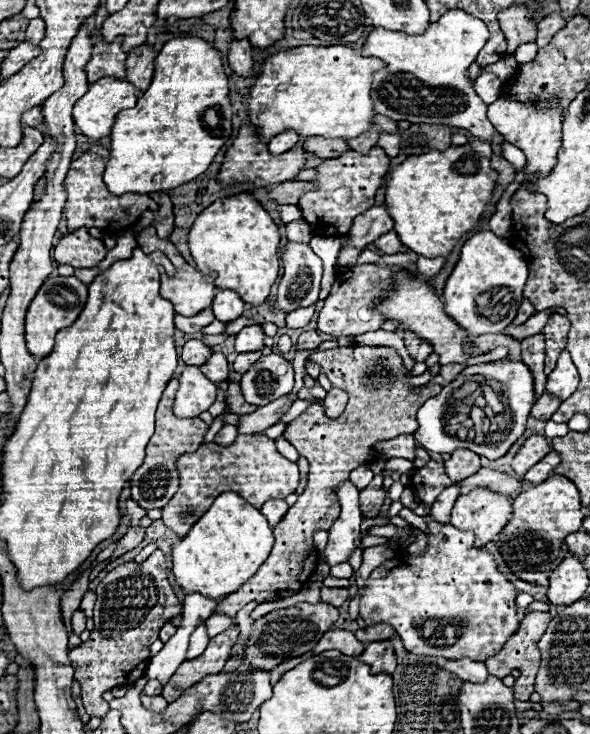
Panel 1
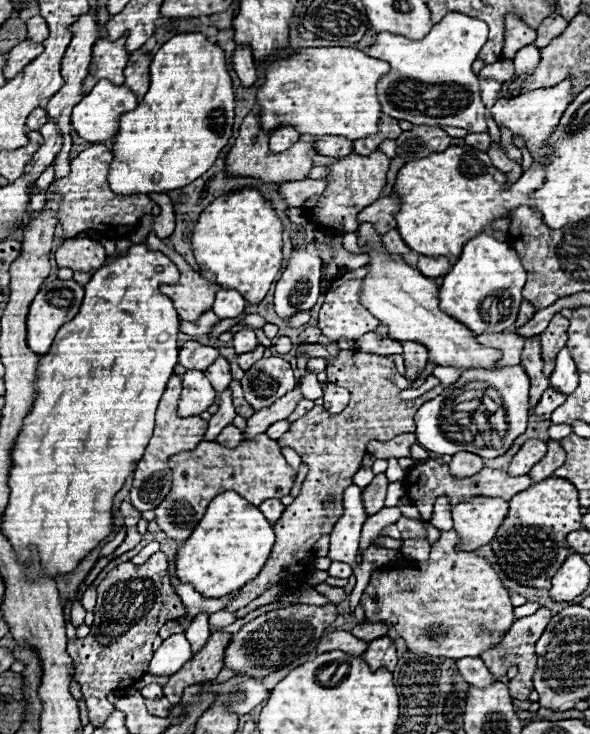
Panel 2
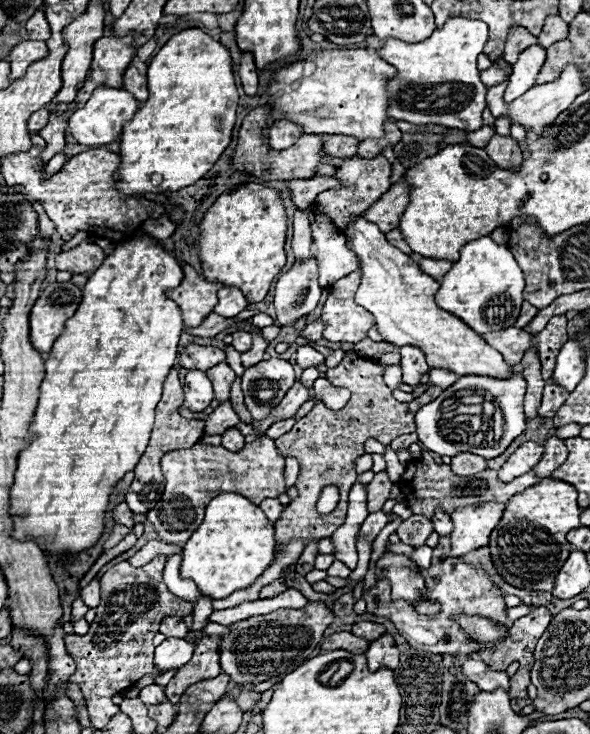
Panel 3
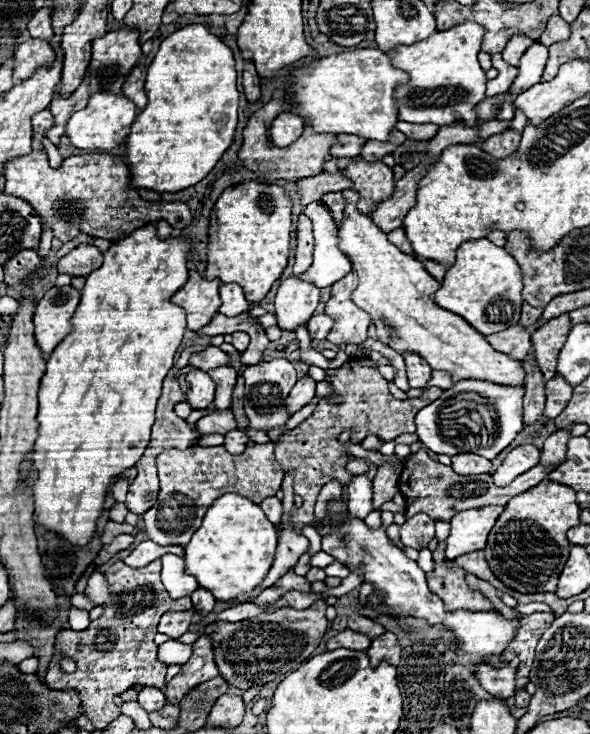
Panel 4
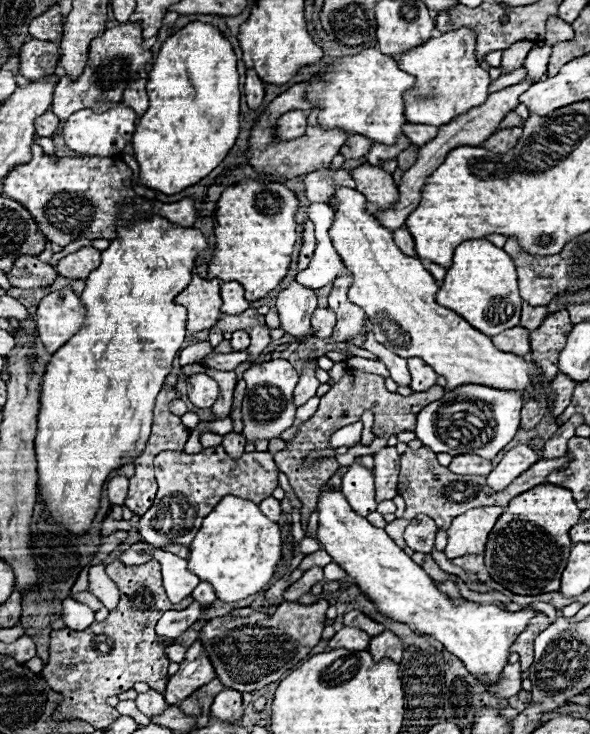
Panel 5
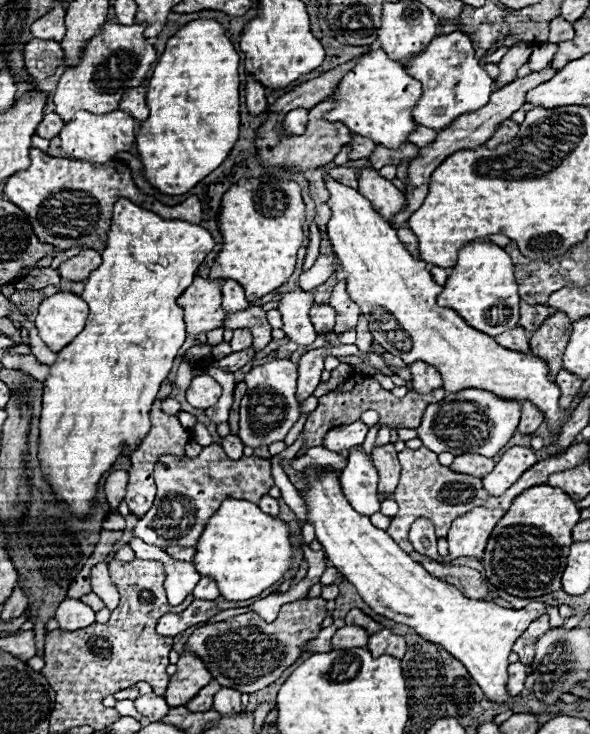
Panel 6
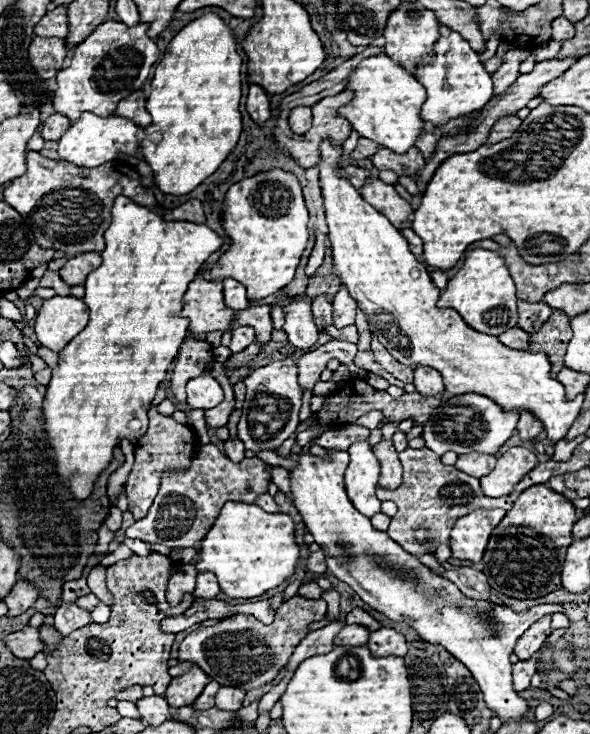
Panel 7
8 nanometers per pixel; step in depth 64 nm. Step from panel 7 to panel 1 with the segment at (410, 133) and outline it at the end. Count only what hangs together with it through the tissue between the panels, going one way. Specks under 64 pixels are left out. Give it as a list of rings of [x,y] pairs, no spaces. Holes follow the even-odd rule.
[[[298,46],[272,54],[244,100],[248,116],[264,142],[282,130],[298,130],[302,136],[356,138],[372,128],[376,112],[370,88],[374,72],[384,66],[380,58],[360,56],[348,46]]]

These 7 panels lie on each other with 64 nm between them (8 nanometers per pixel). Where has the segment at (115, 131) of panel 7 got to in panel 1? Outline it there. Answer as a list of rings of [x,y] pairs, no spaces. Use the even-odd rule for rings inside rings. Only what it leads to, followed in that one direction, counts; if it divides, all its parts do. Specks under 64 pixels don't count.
[[[100,78],[74,104],[74,124],[90,140],[110,136],[120,110],[134,108],[140,92],[124,80]]]

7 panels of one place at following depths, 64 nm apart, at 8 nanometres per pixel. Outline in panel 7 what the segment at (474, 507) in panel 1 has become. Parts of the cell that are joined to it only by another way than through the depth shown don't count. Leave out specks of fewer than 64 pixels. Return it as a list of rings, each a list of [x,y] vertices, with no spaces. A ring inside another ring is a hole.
[[[474,510],[462,516],[452,528],[452,558],[480,562],[492,530],[506,516],[506,510]]]

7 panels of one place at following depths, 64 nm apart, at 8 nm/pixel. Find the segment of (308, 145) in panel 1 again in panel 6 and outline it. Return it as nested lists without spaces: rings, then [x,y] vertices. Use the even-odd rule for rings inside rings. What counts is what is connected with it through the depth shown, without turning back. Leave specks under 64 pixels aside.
[[[352,136],[352,152],[350,152],[350,160],[360,160],[360,158],[368,158],[374,152],[376,144],[370,142],[370,138],[358,138]]]

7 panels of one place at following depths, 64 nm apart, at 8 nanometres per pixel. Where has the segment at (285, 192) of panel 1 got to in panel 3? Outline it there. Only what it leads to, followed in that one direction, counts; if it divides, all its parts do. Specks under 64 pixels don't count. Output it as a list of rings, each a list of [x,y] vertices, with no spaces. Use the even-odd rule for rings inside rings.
[[[314,176],[310,180],[288,182],[288,188],[292,190],[292,202],[302,210],[306,210],[306,206],[310,206],[320,192],[332,190],[336,186],[340,186],[340,182],[334,176]]]

